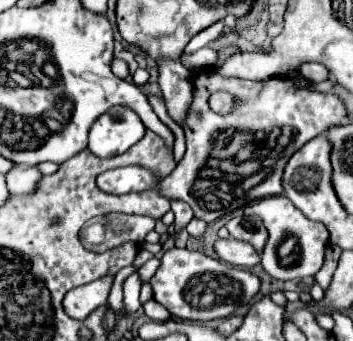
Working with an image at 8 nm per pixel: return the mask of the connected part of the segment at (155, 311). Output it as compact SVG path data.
M154 299L149 300L149 302L143 304L142 307L146 316L152 320L166 321L171 318L171 315L167 309L161 306L161 304L156 302Z

